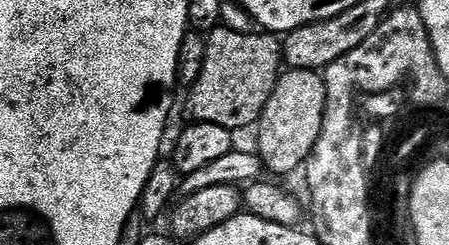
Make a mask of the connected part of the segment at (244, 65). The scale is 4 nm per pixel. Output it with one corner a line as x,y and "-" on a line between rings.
223,26
210,28
206,36
207,53
203,68
190,88
191,111
195,114
192,116
199,121
213,119
228,125
254,124
262,116
284,70
285,47
278,34
263,29
238,31
235,27

